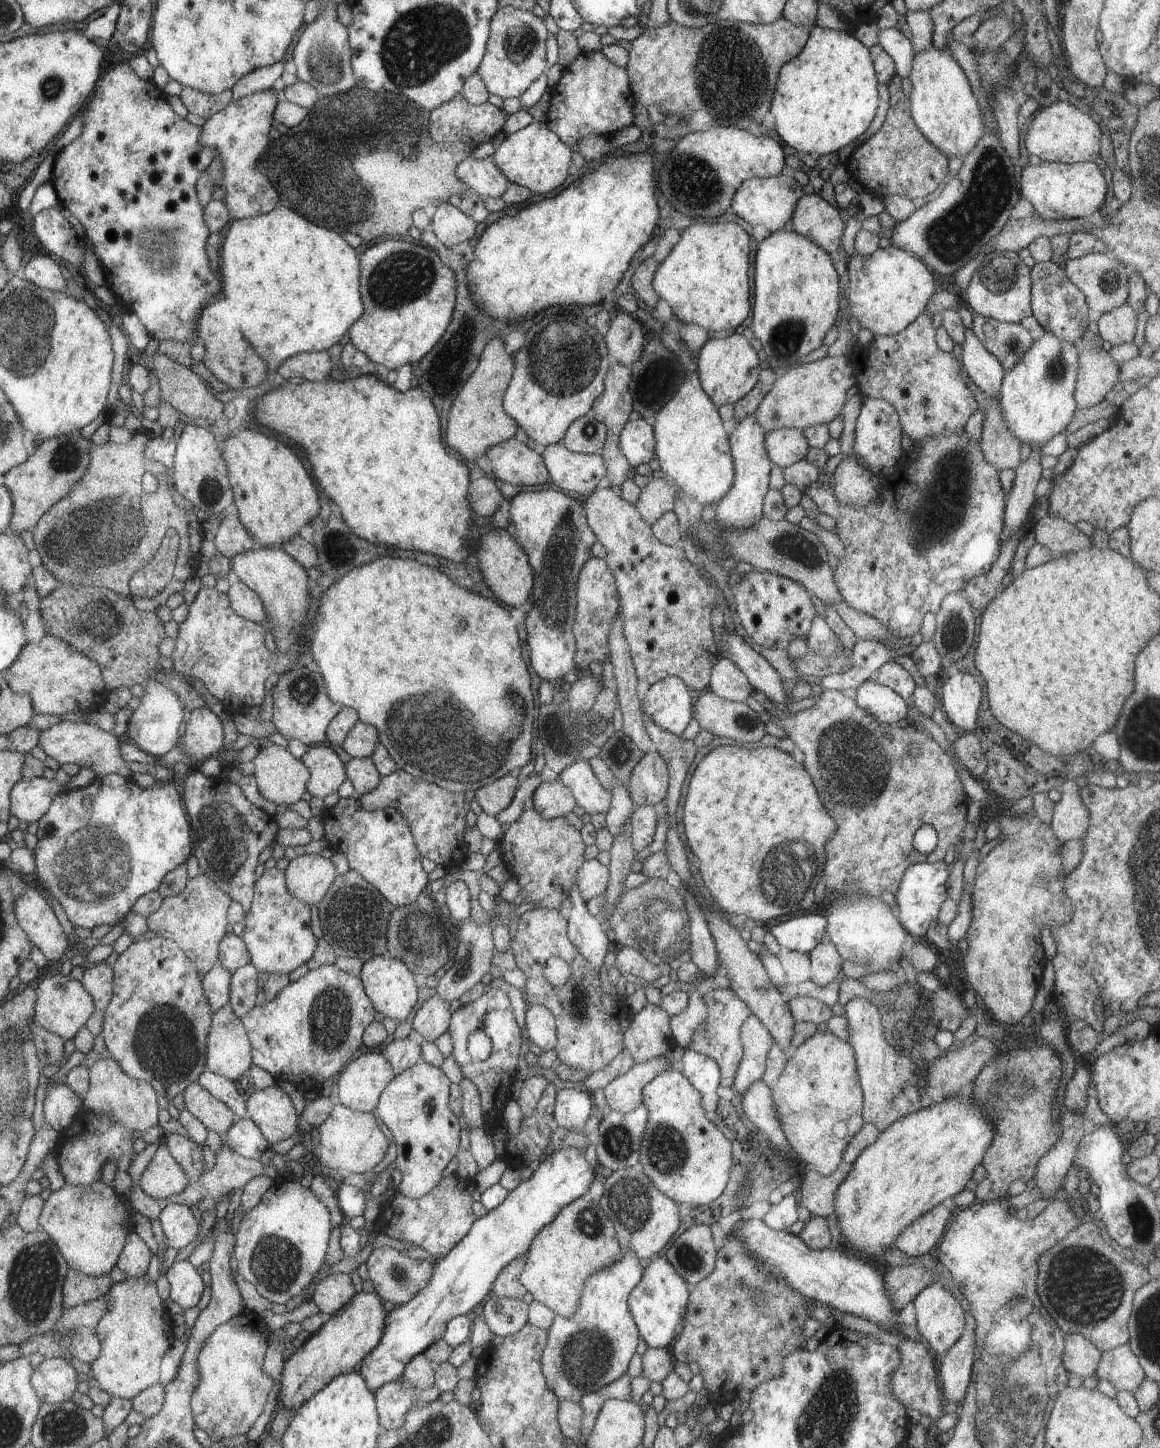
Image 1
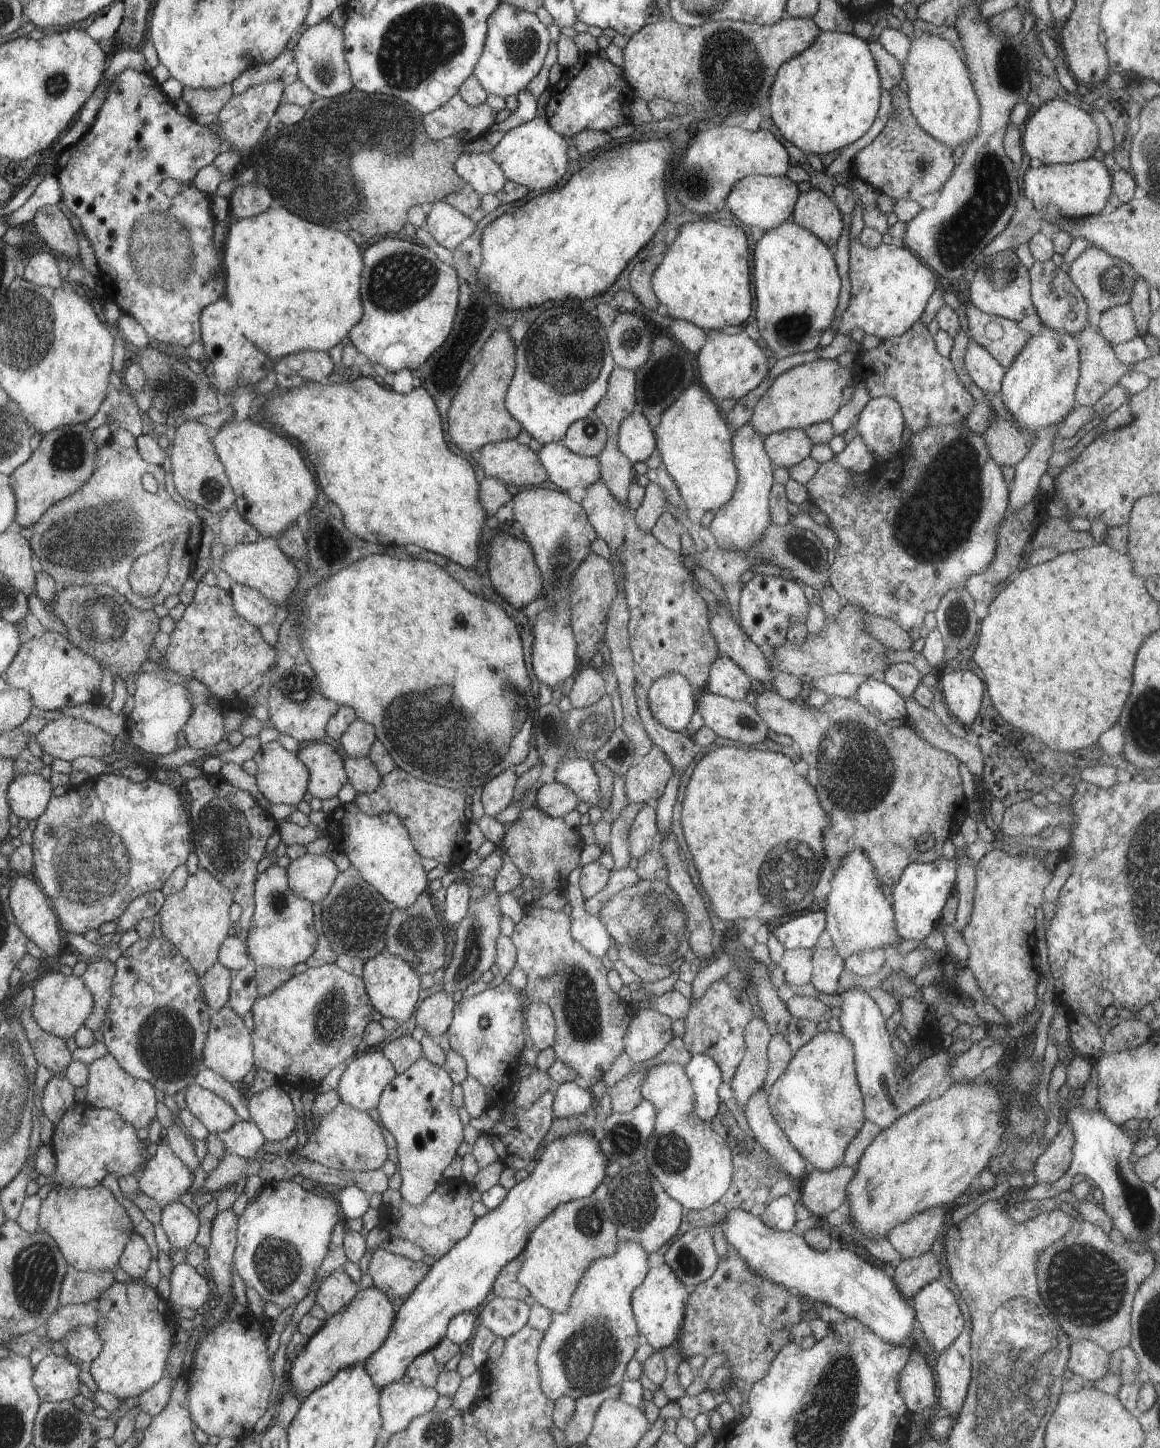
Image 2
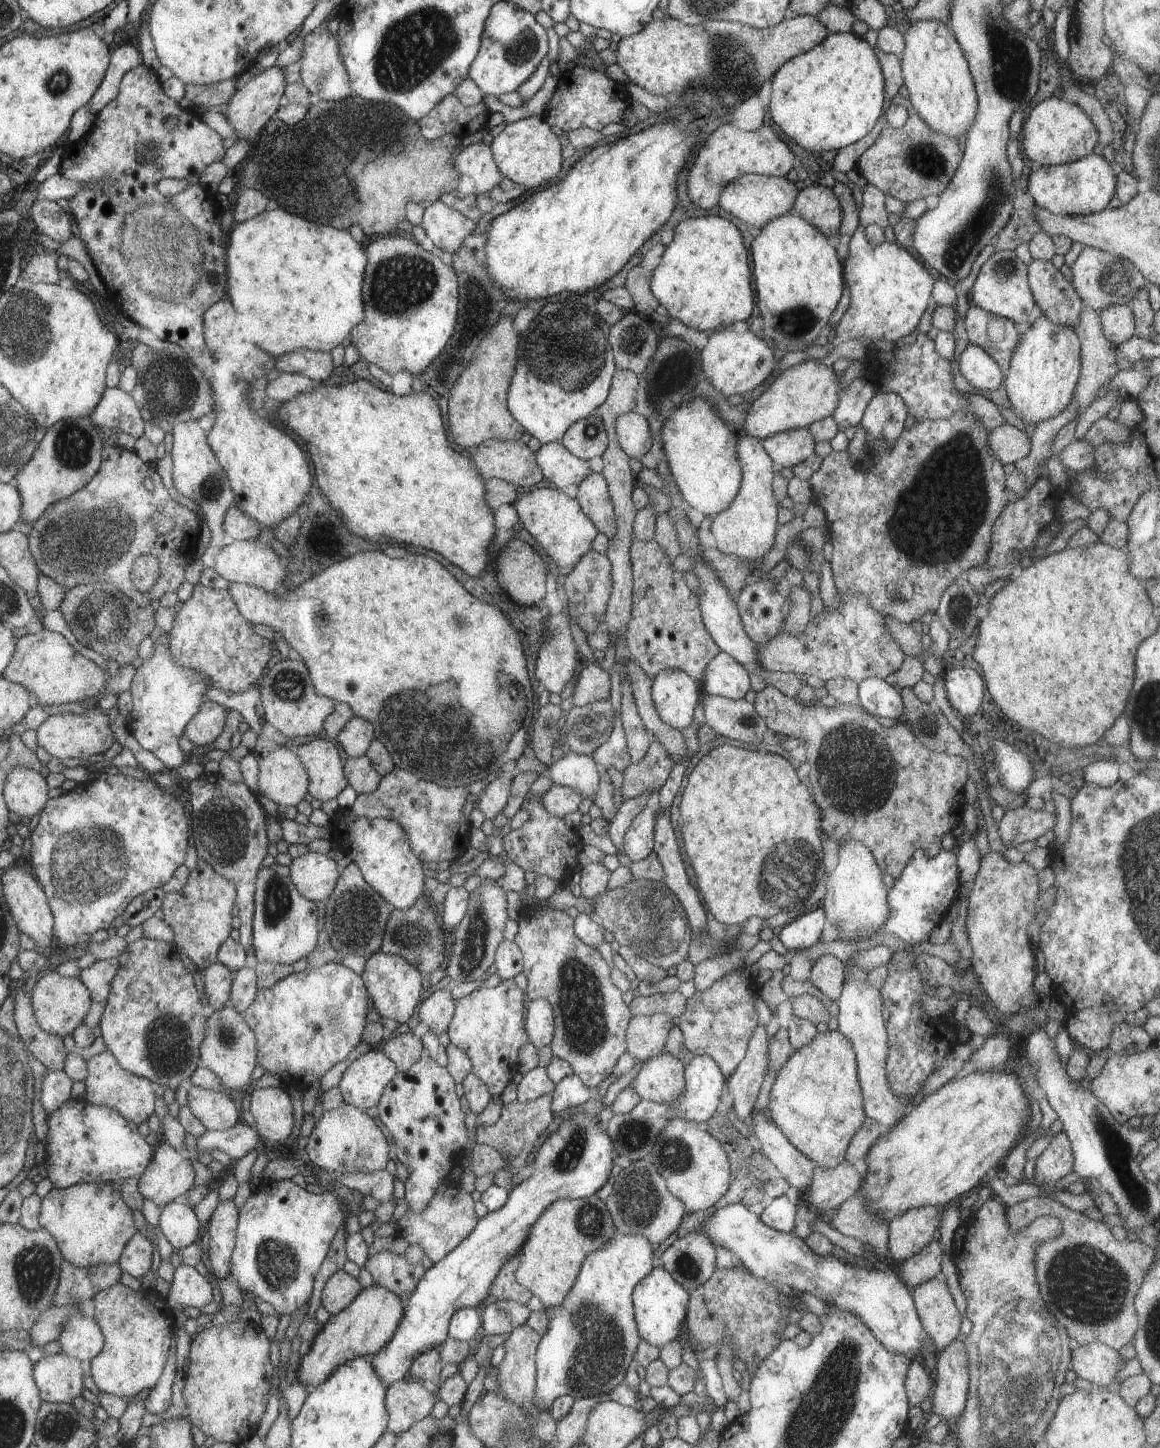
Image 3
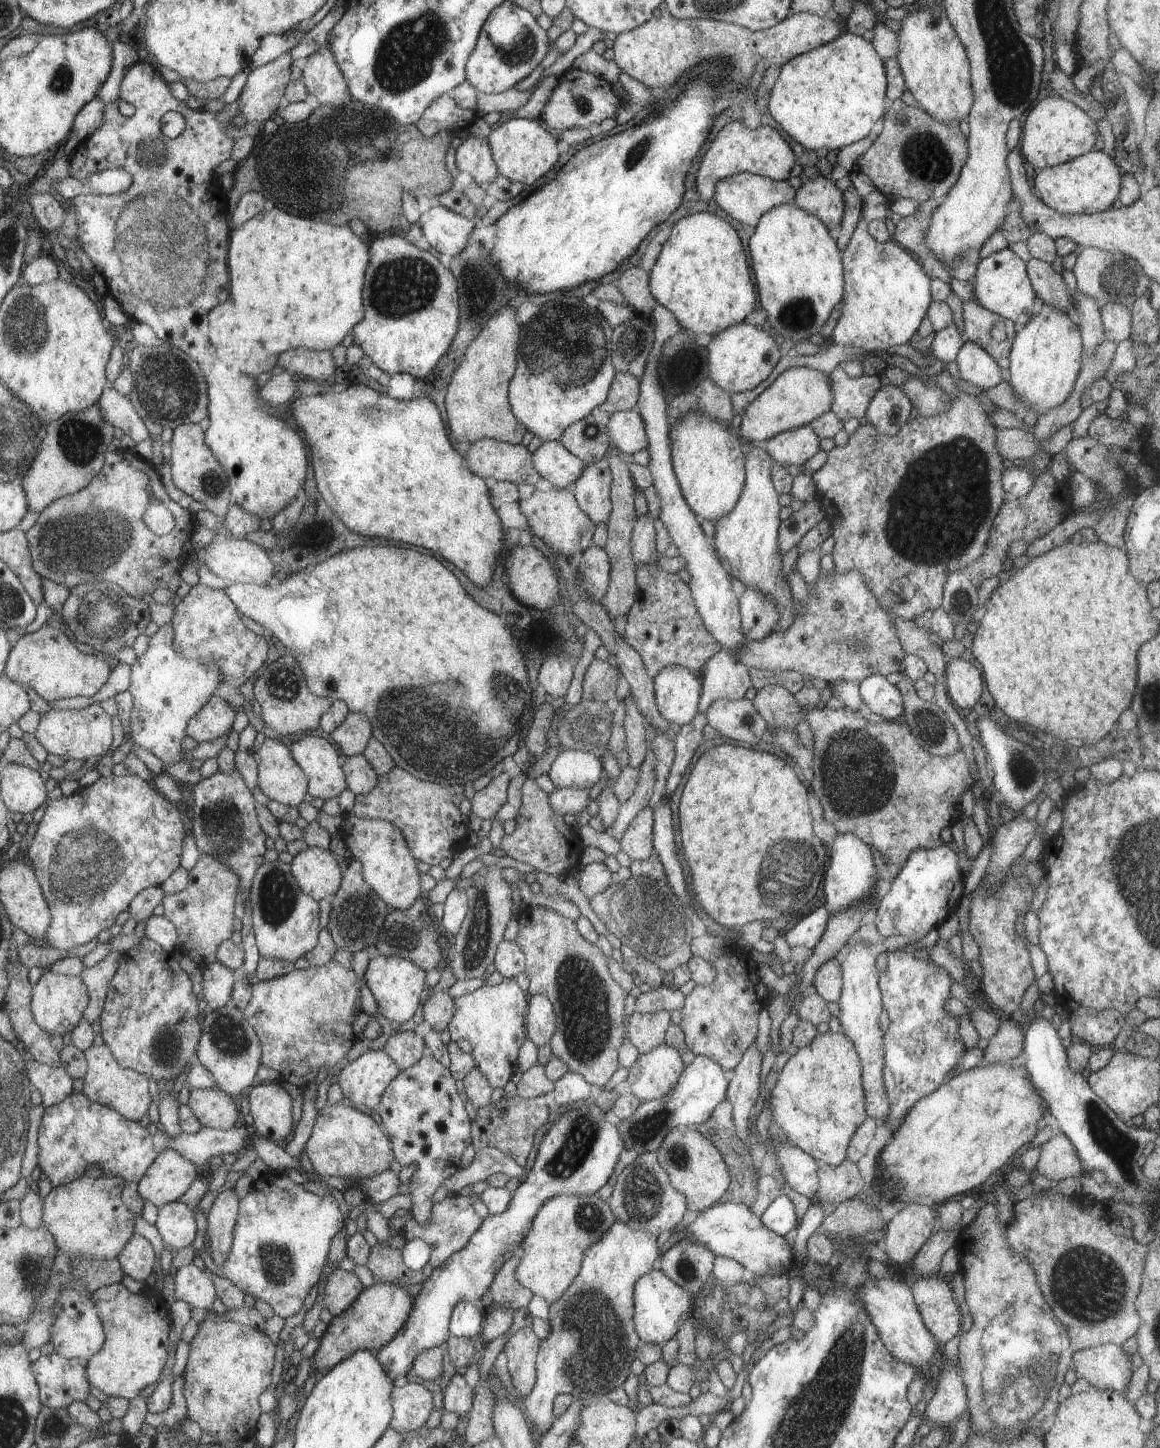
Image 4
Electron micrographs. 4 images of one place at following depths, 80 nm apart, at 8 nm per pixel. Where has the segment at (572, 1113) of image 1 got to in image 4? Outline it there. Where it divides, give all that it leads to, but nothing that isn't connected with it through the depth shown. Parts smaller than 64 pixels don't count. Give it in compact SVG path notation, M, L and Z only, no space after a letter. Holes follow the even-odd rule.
M569 1071L555 1082L555 1087L552 1090L554 1102L561 1107L570 1106L575 1102L592 1100L594 1093L590 1087L591 1085L586 1082L586 1079L581 1074Z

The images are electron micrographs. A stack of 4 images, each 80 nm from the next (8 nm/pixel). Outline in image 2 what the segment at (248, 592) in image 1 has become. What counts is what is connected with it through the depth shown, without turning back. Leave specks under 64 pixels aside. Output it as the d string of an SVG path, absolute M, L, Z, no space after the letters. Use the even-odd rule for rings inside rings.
M233 582L229 593L234 596L235 610L248 622L260 626L274 618L278 607L252 587Z

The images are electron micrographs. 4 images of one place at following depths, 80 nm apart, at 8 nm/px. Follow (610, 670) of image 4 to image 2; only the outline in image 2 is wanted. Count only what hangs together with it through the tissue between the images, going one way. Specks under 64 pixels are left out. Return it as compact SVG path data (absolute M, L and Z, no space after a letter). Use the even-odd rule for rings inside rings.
M584 666L571 686L566 698L569 698L572 709L584 709L598 702L606 694L603 673L592 666Z

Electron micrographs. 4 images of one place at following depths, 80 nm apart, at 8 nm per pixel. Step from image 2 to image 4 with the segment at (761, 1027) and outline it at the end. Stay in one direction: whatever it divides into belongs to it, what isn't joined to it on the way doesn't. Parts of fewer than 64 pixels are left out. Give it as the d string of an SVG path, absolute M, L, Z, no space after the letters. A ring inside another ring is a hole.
M754 1041L743 1054L740 1062L733 1068L729 1074L729 1083L727 1086L726 1099L733 1106L733 1123L735 1124L734 1131L747 1144L750 1151L748 1136L748 1120L752 1114L752 1108L756 1104L756 1100L760 1098L760 1070L762 1070L762 1052L758 1049L756 1041Z

